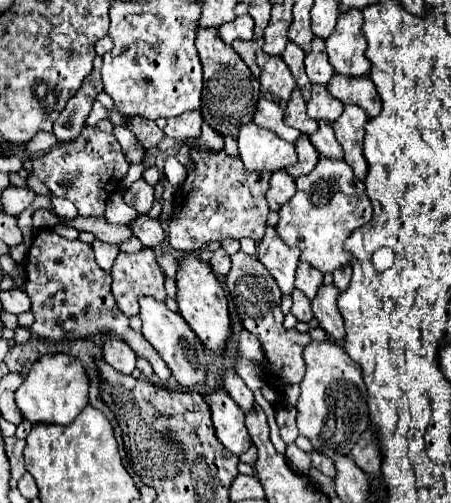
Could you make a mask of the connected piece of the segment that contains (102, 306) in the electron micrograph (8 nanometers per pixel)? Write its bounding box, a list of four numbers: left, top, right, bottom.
[25,230,171,382]

